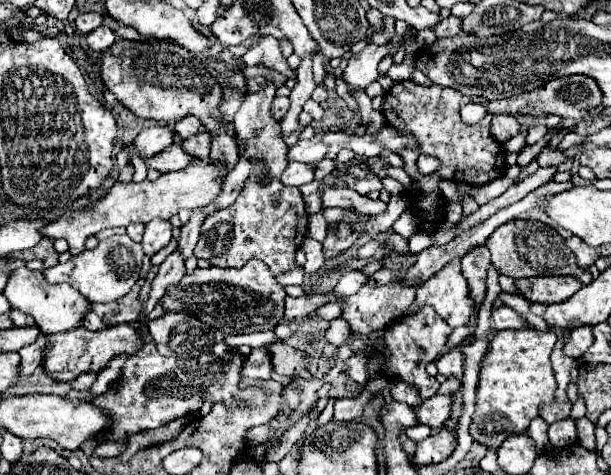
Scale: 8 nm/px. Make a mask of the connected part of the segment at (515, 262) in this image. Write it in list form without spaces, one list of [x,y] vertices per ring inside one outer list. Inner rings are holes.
[[[514,219],[500,225],[486,241],[492,255],[492,265],[498,273],[510,277],[536,277],[536,275],[576,275],[580,281],[590,283],[590,273],[574,263],[574,253],[564,245],[564,239],[542,221]]]

